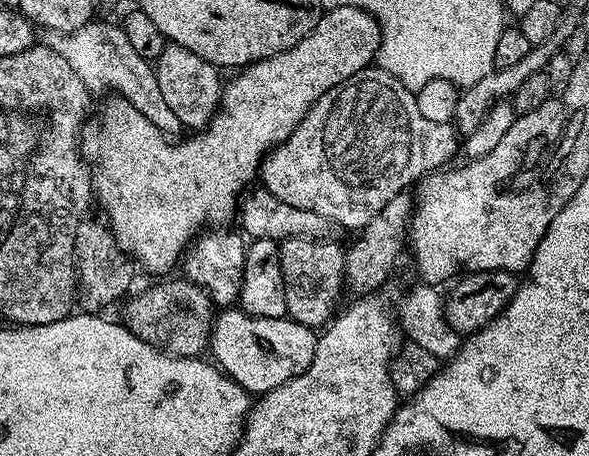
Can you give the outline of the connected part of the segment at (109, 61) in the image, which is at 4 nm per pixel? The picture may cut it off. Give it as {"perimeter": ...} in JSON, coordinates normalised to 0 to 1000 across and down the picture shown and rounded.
{"perimeter":[[[156,44],[143,61],[119,75],[105,75],[81,61],[70,64],[65,75],[66,99],[78,101],[107,125],[154,204],[165,206],[183,193],[199,197],[197,206],[205,217],[244,252],[251,265],[265,272],[277,294],[304,296],[299,292],[304,287],[307,292],[312,279],[273,208],[261,145],[253,129],[226,112],[224,96],[219,94],[217,79],[211,77],[205,55],[166,46]]]}

